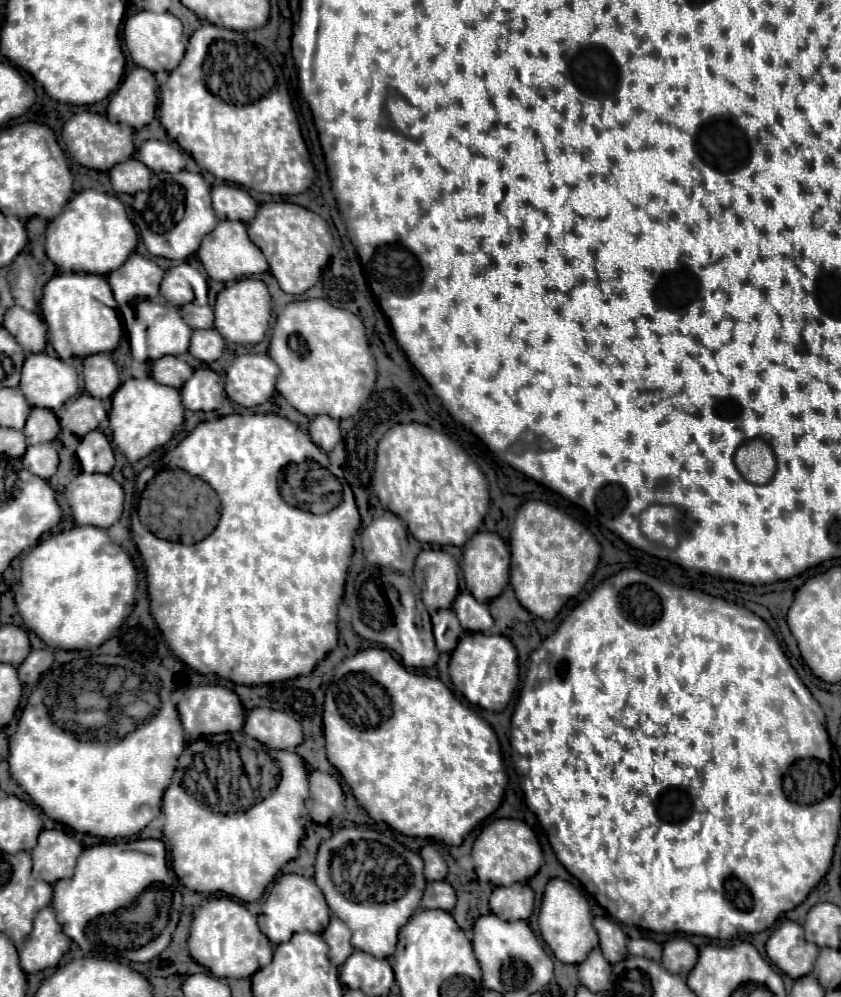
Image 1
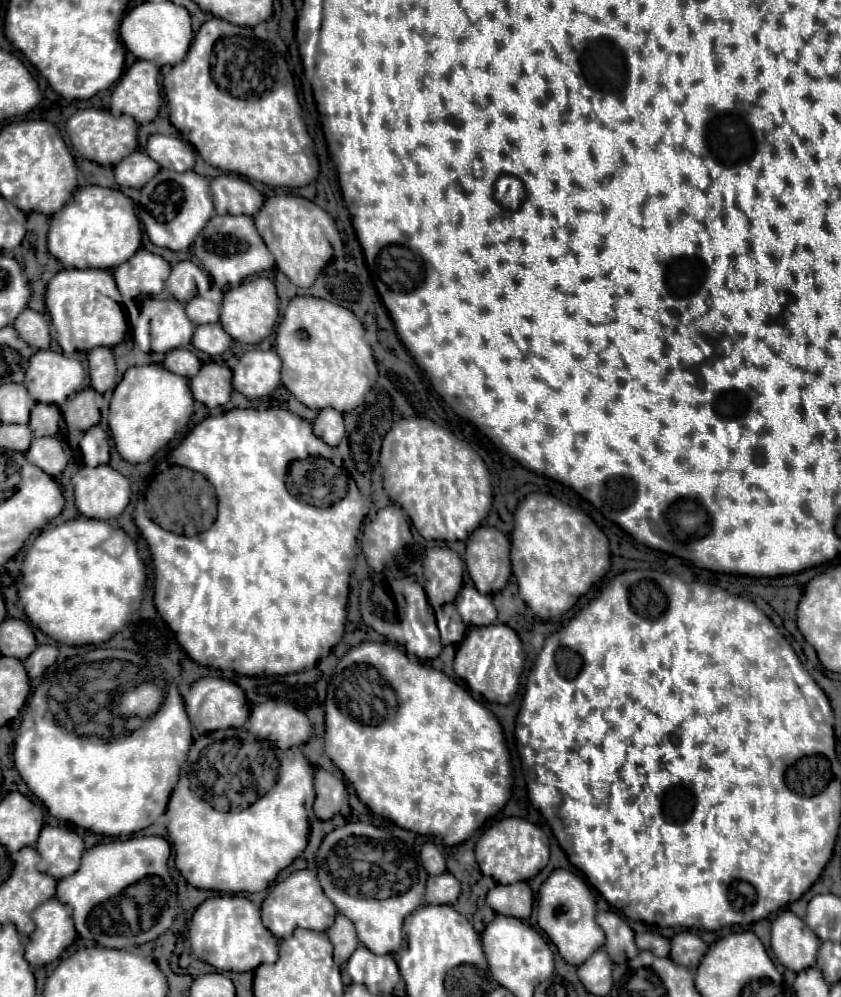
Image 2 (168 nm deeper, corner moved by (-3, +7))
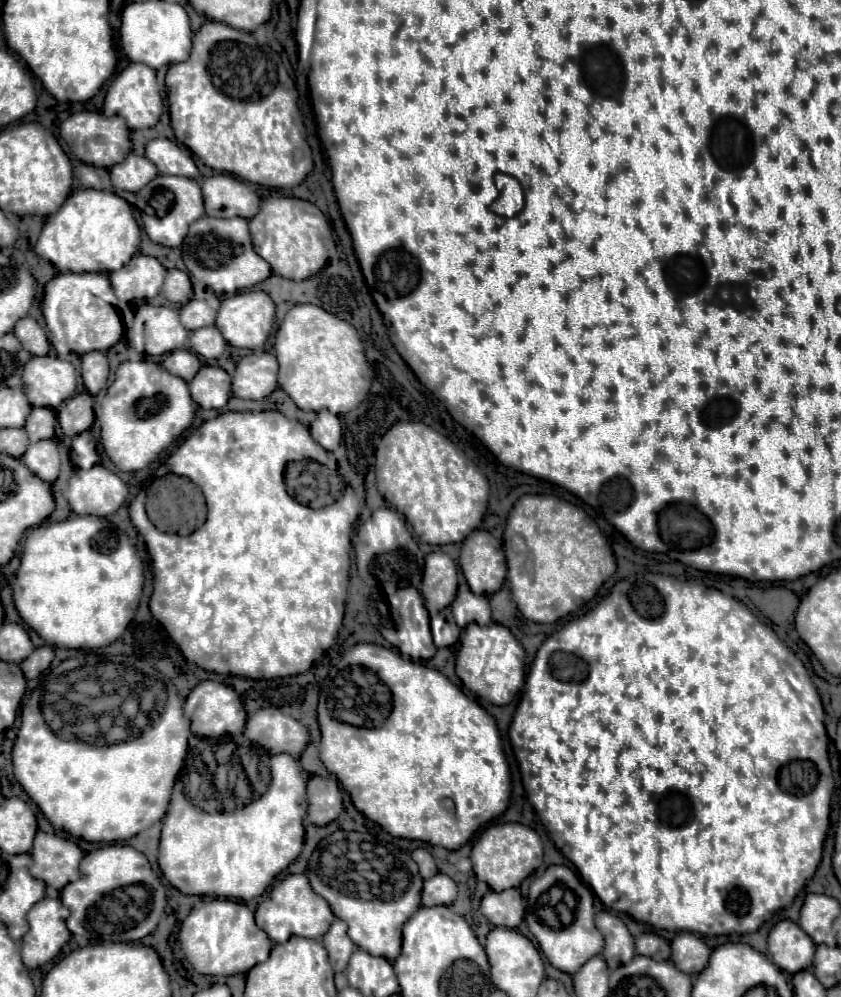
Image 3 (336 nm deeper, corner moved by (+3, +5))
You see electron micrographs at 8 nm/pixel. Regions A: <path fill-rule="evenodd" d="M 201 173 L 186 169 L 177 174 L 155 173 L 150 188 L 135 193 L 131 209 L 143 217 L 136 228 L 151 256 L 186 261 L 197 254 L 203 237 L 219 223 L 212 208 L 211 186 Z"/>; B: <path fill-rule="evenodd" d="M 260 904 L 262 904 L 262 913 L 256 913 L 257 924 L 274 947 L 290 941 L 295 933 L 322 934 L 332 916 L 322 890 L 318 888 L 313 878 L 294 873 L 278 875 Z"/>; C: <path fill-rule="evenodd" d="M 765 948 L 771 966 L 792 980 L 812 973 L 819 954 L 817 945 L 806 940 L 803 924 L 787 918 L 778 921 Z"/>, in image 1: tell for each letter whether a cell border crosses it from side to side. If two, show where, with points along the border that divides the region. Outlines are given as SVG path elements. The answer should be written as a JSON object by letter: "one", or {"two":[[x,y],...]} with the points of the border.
{"A":"one","B":"one","C":"one"}

